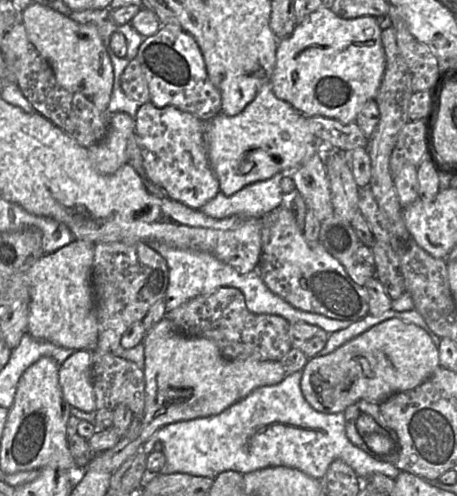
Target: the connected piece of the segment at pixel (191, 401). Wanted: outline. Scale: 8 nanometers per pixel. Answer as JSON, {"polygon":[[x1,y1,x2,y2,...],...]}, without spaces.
{"polygon":[[163,317,143,339,145,346,145,410,142,419,134,417,127,433,118,444,102,453,96,453,93,458,102,459,102,470,114,474,119,467,138,450,160,428,179,421,208,417,220,414,228,407,245,398,259,387,280,383,286,376,281,361,264,360,254,357,229,359,224,356,211,339,192,337,179,331,174,324]]}

